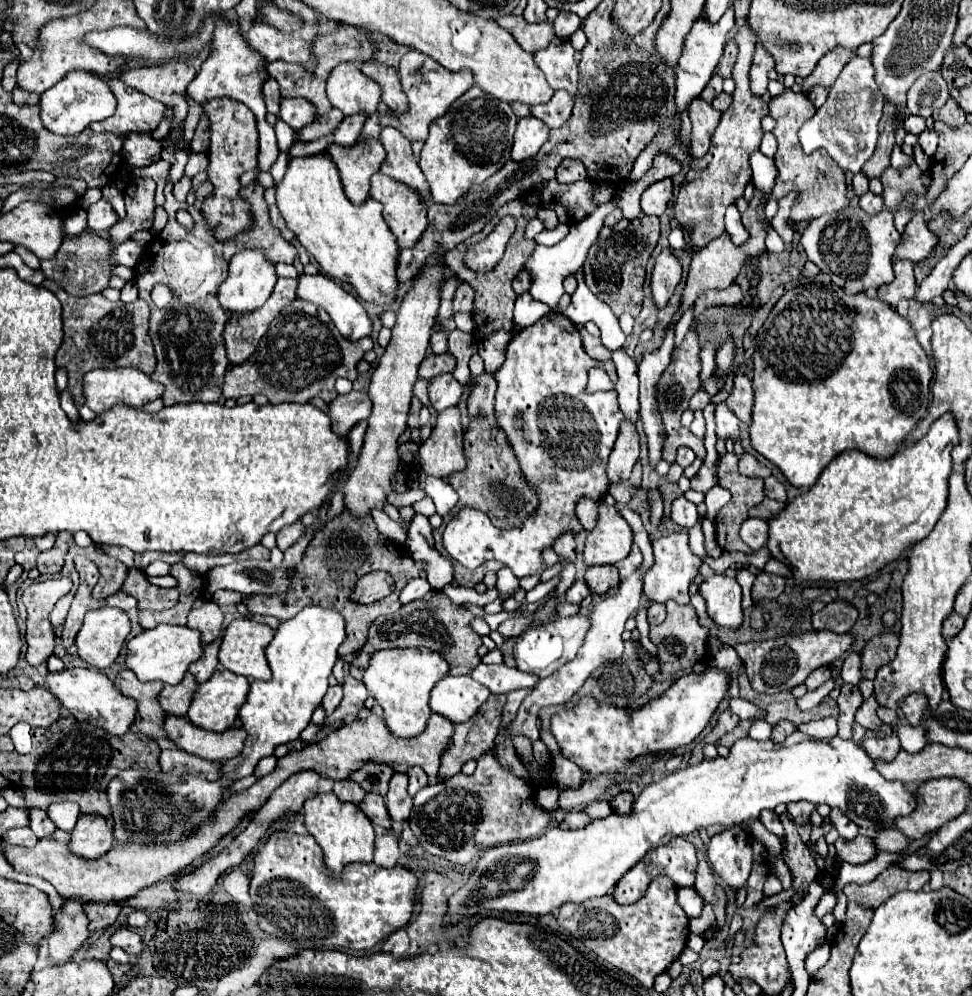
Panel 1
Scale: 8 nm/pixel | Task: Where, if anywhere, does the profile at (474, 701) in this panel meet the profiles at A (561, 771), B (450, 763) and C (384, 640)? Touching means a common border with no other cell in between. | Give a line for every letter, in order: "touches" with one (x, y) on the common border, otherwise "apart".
A: apart
B: touches (474, 713)
C: touches (458, 675)

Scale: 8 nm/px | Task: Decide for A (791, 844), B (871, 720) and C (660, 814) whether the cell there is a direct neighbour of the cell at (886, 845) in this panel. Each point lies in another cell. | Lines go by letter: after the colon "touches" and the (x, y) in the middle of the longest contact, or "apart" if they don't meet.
A: apart
B: apart
C: touches (882, 829)

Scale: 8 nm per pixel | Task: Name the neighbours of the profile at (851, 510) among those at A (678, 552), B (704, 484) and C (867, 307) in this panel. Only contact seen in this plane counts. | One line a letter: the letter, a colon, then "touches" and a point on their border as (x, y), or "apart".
A: apart
B: apart
C: touches (859, 451)

